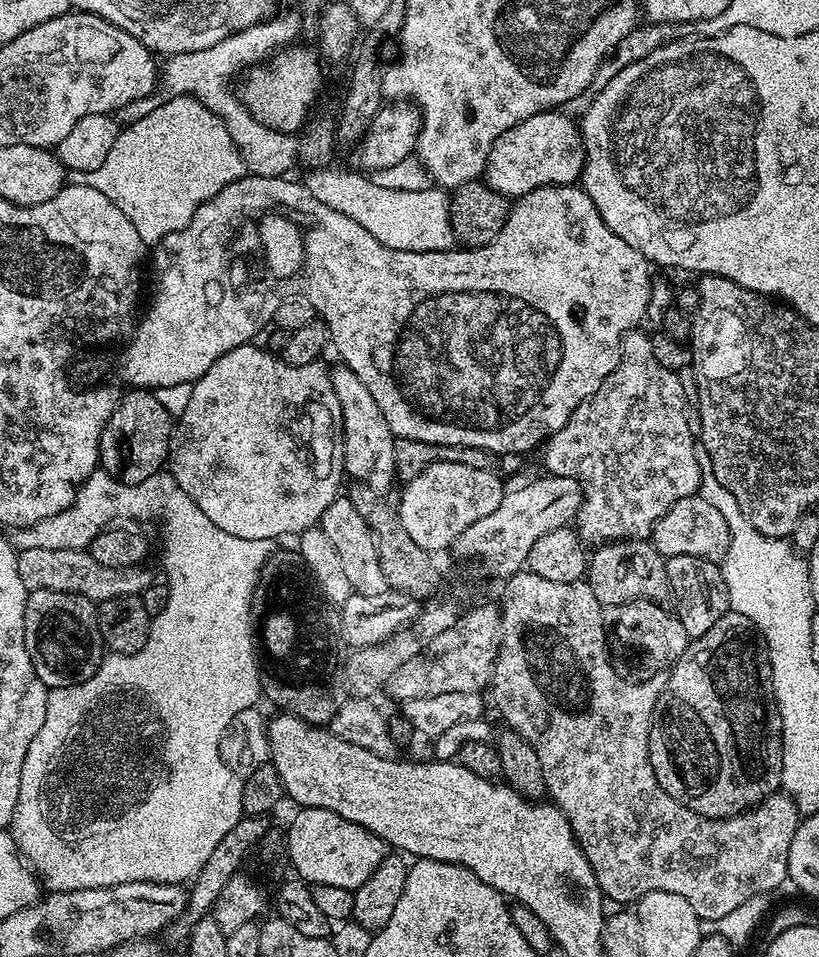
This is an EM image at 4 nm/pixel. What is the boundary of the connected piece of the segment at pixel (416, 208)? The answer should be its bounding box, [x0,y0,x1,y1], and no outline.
[302,167,456,252]

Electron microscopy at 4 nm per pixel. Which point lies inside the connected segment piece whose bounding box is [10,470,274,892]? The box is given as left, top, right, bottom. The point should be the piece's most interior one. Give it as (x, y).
(124, 783)

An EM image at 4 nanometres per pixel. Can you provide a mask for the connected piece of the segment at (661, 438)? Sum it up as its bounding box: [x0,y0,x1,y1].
[544,330,700,546]

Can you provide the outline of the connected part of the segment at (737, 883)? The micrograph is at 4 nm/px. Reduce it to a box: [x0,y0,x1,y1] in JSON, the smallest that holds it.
[490,570,802,921]

